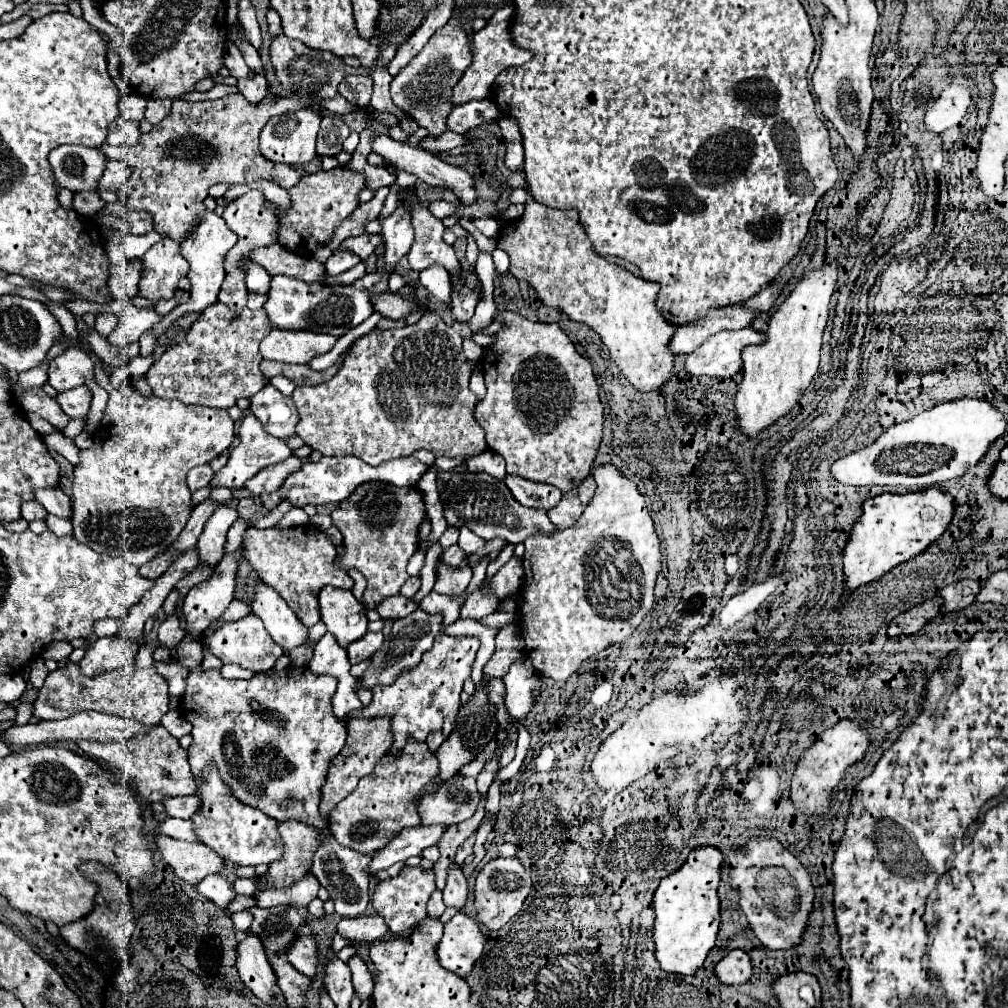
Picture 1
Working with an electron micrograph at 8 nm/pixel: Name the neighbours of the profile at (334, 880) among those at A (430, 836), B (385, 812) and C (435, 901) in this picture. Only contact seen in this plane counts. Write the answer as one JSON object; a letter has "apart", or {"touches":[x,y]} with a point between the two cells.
{"A":{"touches":[366,866]},"B":{"touches":[349,847]},"C":"apart"}

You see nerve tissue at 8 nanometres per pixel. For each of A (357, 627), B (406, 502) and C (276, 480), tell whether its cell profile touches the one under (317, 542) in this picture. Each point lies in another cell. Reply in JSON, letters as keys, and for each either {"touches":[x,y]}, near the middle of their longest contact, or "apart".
{"A":{"touches":[320,591]},"B":{"touches":[336,566]},"C":"apart"}

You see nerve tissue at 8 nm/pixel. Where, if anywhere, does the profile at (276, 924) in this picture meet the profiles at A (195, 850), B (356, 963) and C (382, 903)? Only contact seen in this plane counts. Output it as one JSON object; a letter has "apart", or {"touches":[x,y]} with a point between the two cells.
{"A":"apart","B":"apart","C":"apart"}

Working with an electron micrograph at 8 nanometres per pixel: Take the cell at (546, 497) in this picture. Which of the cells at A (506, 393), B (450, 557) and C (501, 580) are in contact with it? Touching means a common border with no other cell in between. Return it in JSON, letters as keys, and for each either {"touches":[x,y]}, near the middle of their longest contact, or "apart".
{"A":{"touches":[536,481]},"B":"apart","C":"apart"}

